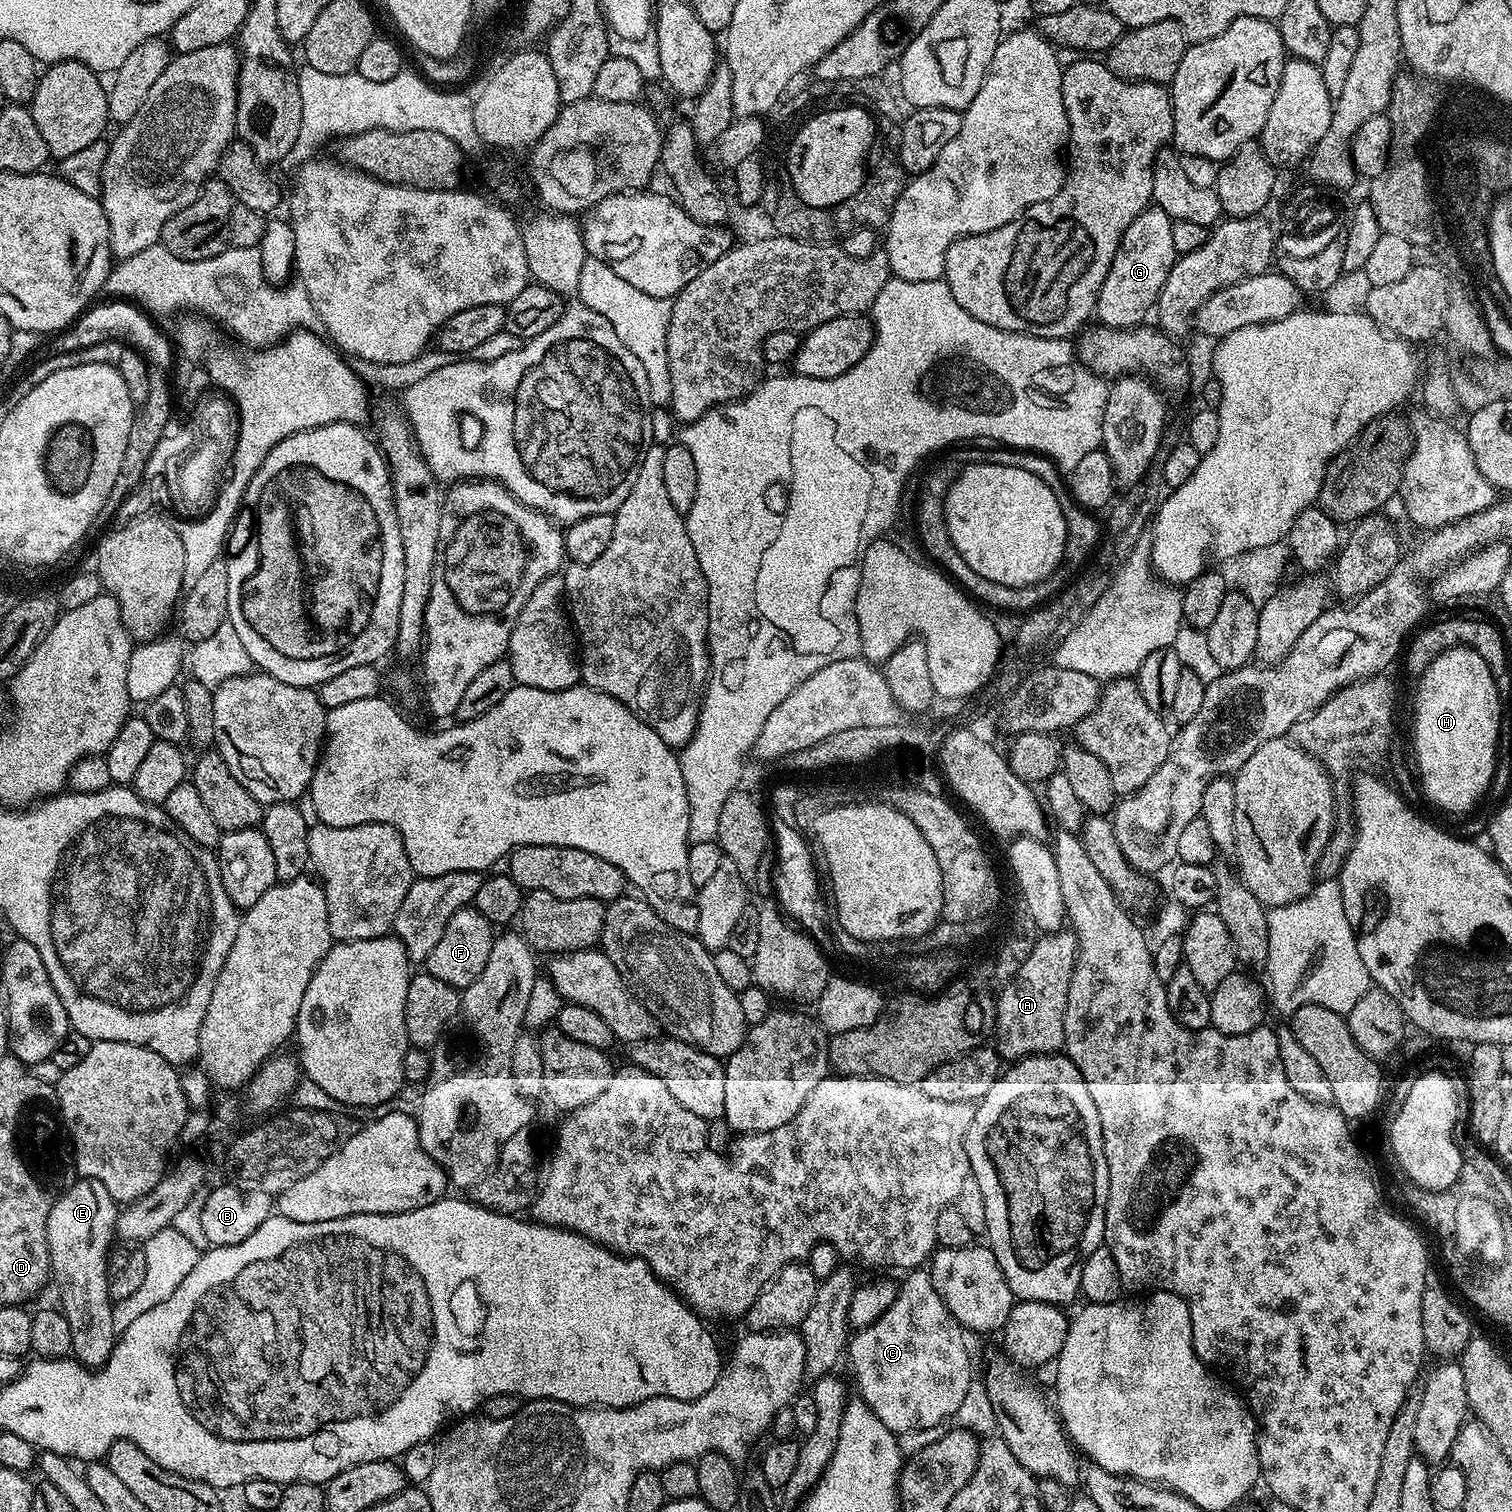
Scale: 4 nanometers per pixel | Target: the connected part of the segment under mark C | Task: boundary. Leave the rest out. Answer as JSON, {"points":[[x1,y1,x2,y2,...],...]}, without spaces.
{"points":[[912,1270,907,1273,908,1276,899,1285,894,1302,890,1306,890,1310,886,1310,886,1314,882,1314,872,1323,870,1326,859,1329,849,1339,848,1347,846,1349,847,1363,852,1363,852,1372,856,1375,856,1388,858,1391,859,1399,865,1400,870,1406,870,1410,878,1418,878,1422,882,1422,882,1426,886,1426,891,1432,903,1433,903,1432,920,1432,924,1428,937,1427,944,1420,950,1418,952,1414,960,1407,962,1398,966,1397,967,1390,970,1389,972,1382,974,1381,974,1375,972,1375,972,1360,968,1357,968,1344,964,1341,966,1337,965,1329,961,1328,960,1324,954,1318,954,1314,950,1314,950,1310,946,1306,946,1302,938,1294,938,1290,934,1286,931,1275,924,1270]]}

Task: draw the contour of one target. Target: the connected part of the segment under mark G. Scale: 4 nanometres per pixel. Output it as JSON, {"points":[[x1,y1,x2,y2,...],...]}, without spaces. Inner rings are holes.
{"points":[[1149,206,1144,209,1126,230,1120,239,1118,250,1112,259,1110,270,1100,287,1096,299,1095,319,1105,328,1134,328,1145,323,1144,315,1151,313,1156,306,1166,274,1178,259,1174,250,1174,241,1170,226,1172,217,1161,208]]}

